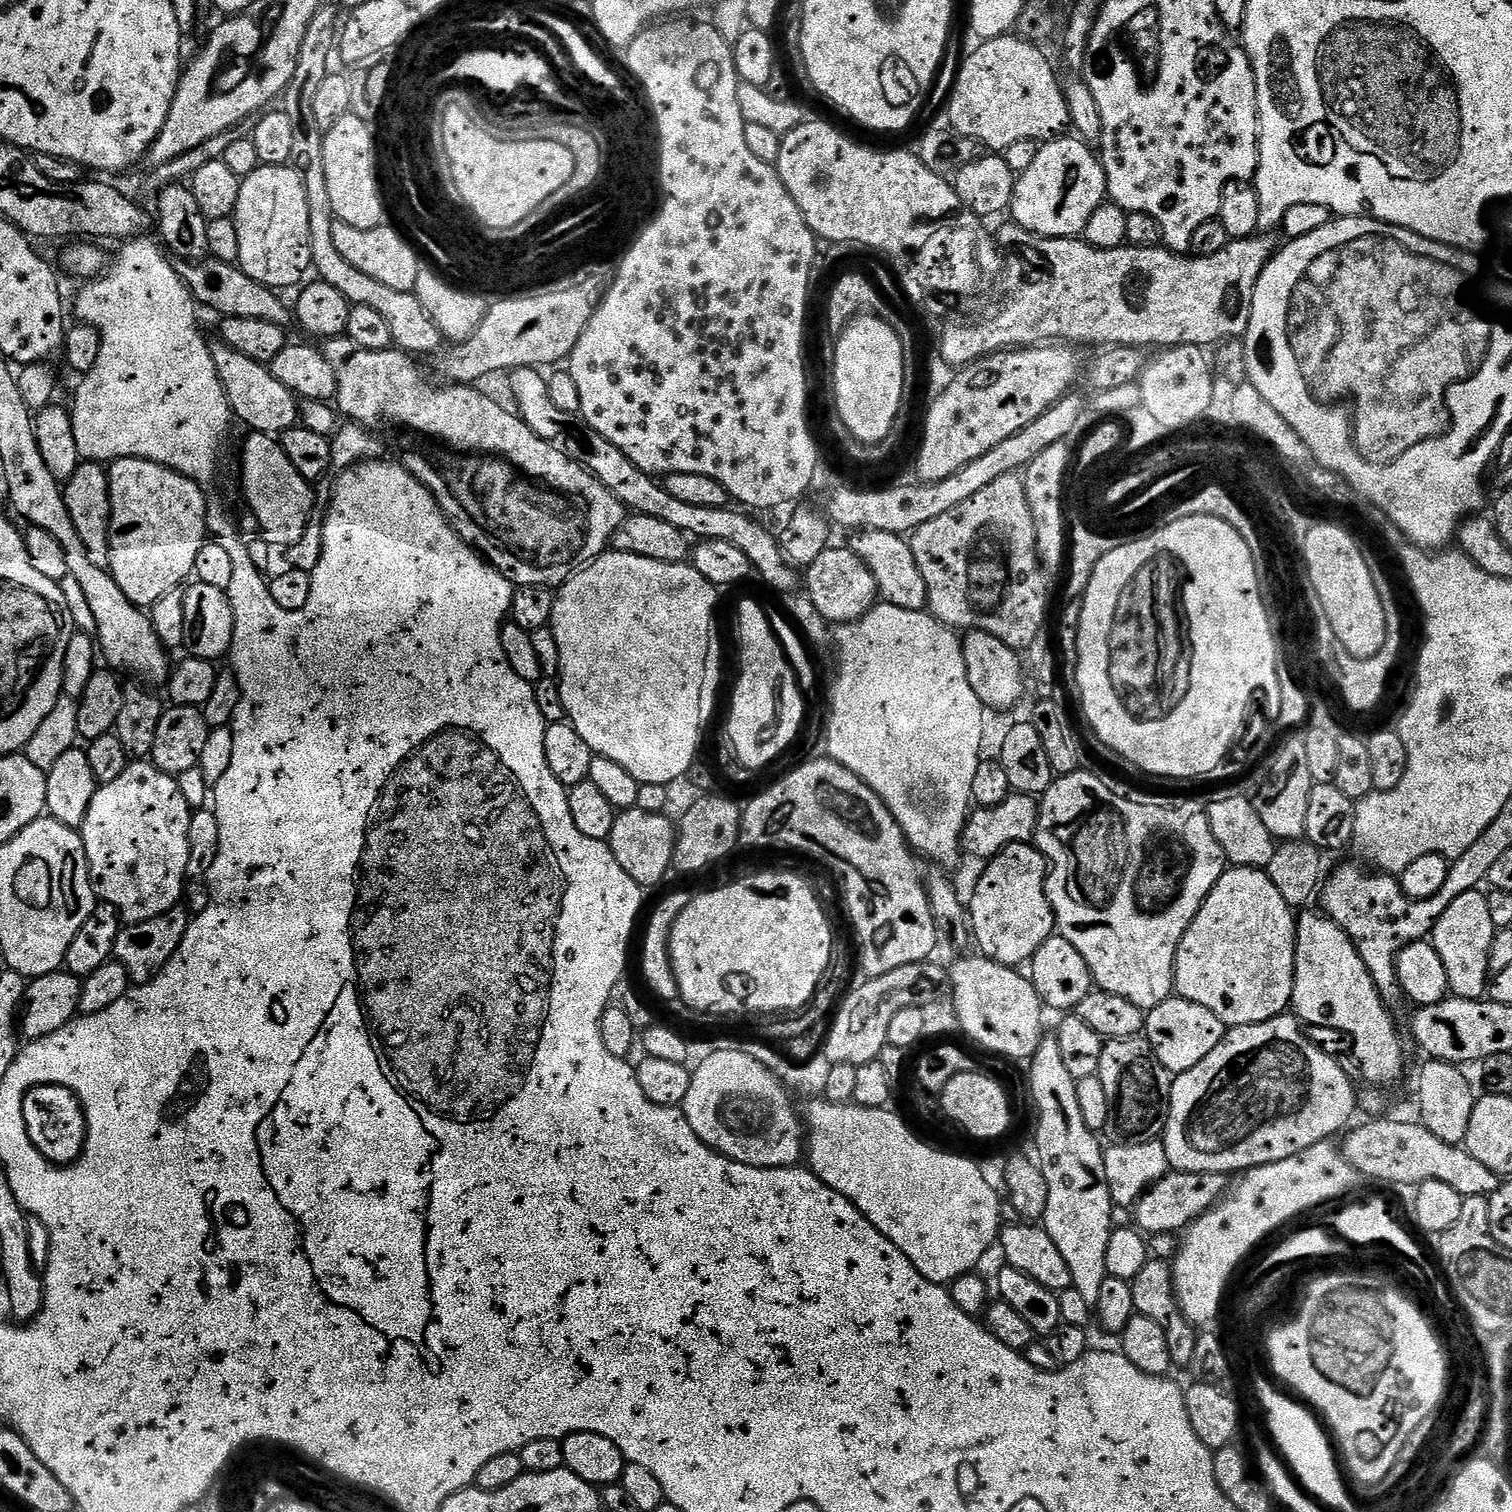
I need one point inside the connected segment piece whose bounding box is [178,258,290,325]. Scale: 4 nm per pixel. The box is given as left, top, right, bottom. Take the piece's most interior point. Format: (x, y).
(224, 288)

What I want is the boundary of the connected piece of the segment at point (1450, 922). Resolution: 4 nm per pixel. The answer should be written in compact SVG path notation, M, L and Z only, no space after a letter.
M1477 890L1461 894L1446 906L1446 914L1438 918L1430 933L1430 943L1438 950L1442 966L1446 966L1448 991L1457 1000L1478 1000L1487 993L1490 983L1488 955L1496 937L1497 928L1490 922L1488 897Z

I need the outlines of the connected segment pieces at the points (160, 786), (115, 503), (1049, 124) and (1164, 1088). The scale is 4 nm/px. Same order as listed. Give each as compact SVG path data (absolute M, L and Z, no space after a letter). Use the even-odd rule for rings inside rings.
M132 762L126 770L122 770L119 778L114 778L114 782L102 784L97 787L94 798L90 802L90 810L86 810L86 818L82 835L84 838L84 849L88 859L88 873L92 875L92 889L103 903L114 906L120 911L120 919L124 924L137 924L146 922L146 918L158 918L158 914L166 914L166 910L177 907L181 903L180 895L184 892L184 880L189 879L188 863L190 862L190 822L194 809L186 802L182 796L180 782L177 777L167 776L162 770L158 770L151 762Z
M113 460L107 474L112 499L112 536L108 539L106 567L111 572L114 582L118 582L122 594L126 594L126 598L130 598L130 602L136 607L148 610L170 590L181 587L187 576L191 577L195 573L198 550L202 550L208 536L208 496L205 489L190 478L149 460Z
M1007 34L993 40L985 40L964 60L956 85L952 88L952 101L948 104L948 116L952 131L960 136L976 140L985 149L1002 154L1014 142L1034 140L1047 142L1059 137L1063 128L1069 127L1068 107L1061 81L1056 81L1052 64L1039 52L1035 43L1019 35Z
M1133 1038L1131 1040L1109 1040L1105 1043L1102 1050L1102 1058L1100 1059L1099 1078L1102 1086L1106 1089L1106 1098L1110 1098L1110 1114L1112 1119L1108 1122L1107 1131L1112 1132L1113 1141L1122 1144L1149 1144L1151 1140L1160 1140L1164 1134L1164 1127L1168 1121L1168 1111L1170 1110L1170 1094L1172 1093L1172 1082L1174 1074L1170 1070L1166 1070L1166 1066L1162 1066L1162 1062L1158 1062L1158 1058L1154 1054L1154 1050L1148 1044L1147 1039Z

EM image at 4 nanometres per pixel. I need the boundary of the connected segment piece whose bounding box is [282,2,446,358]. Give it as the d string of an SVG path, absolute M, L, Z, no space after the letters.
M332 2L314 14L310 22L310 30L306 30L306 38L302 38L302 50L298 54L298 66L294 70L294 78L288 84L282 97L282 111L290 114L290 122L294 125L294 154L292 164L296 172L304 180L306 186L306 202L310 206L310 254L312 255L311 271L326 286L334 286L353 305L370 306L370 310L378 310L390 326L393 345L399 351L413 357L428 356L431 352L439 353L440 347L446 344L440 327L430 318L429 309L419 300L416 292L406 290L390 290L390 286L382 286L382 282L374 282L362 270L350 266L338 249L334 246L334 222L337 220L330 206L330 190L326 190L326 158L324 157L324 132L314 119L314 94L318 94L318 86L330 75L328 59L334 56L338 48L338 20L336 24L336 8Z

